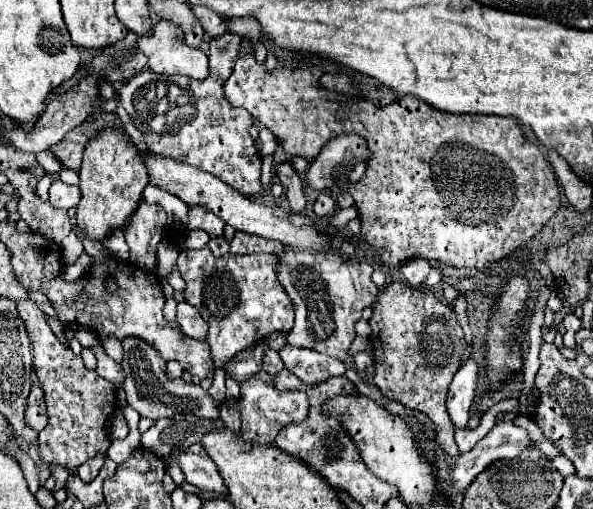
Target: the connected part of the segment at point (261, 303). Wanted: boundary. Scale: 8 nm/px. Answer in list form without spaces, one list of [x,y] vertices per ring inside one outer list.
[[[204,246],[200,250],[182,250],[178,254],[178,270],[182,278],[186,280],[186,302],[196,306],[204,320],[208,322],[210,330],[206,336],[206,342],[212,348],[212,358],[216,368],[222,368],[228,360],[232,360],[238,352],[246,350],[254,342],[260,342],[262,338],[268,338],[272,332],[290,332],[294,326],[294,306],[292,300],[288,298],[286,290],[280,286],[278,280],[278,270],[276,266],[280,264],[278,256],[274,254],[226,254],[226,256],[212,256],[210,248]]]

